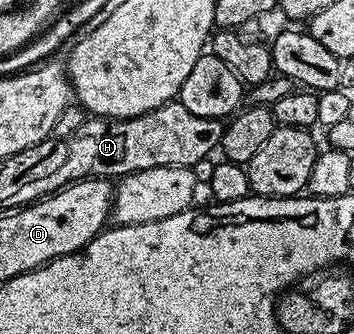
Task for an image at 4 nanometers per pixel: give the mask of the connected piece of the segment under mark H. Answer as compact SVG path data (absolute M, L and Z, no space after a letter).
M176 98L128 120L85 118L75 136L71 137L66 162L62 162L62 166L58 166L58 170L47 178L37 178L35 182L28 183L22 193L23 199L35 202L75 181L89 178L123 178L151 168L195 169L196 164L219 149L225 127L224 120L190 114L190 110L186 110L186 106L182 106Z

